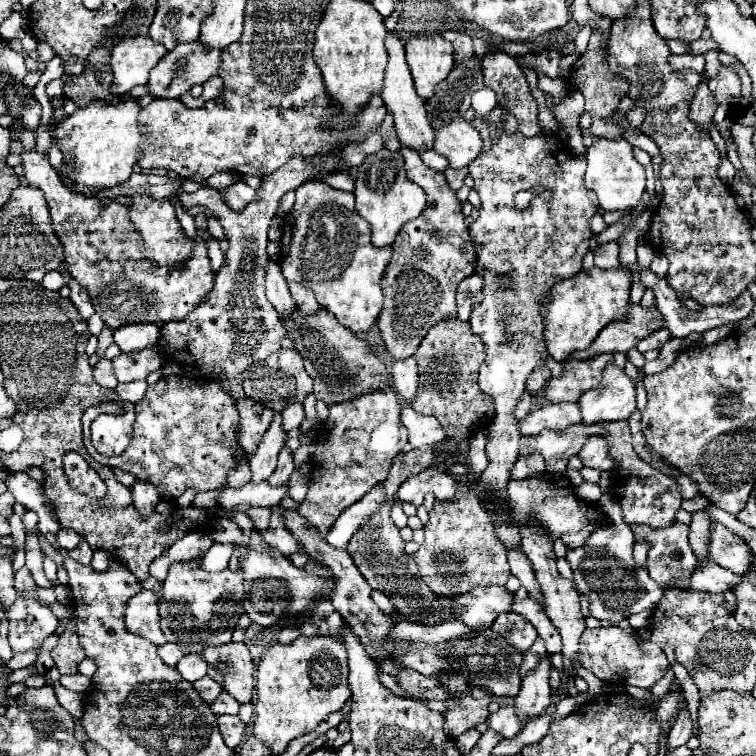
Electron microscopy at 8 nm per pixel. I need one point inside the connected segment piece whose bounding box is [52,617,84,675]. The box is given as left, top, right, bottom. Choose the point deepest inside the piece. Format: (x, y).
(66, 656)

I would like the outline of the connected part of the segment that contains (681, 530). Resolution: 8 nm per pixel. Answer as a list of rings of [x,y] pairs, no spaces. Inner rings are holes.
[[[672,523],[664,529],[648,529],[646,525],[632,525],[636,533],[636,541],[648,541],[652,545],[648,553],[648,575],[656,581],[656,585],[664,591],[668,589],[688,589],[690,573],[694,571],[698,559],[688,543],[688,525]]]

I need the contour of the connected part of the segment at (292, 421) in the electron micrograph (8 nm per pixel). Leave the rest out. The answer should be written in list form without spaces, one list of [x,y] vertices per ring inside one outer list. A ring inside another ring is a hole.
[[[288,405],[280,415],[282,415],[282,427],[286,431],[296,429],[304,421],[304,409],[302,409],[302,405]]]

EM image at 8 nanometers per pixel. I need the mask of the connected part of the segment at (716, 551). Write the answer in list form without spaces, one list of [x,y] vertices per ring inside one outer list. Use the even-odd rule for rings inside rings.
[[[714,527],[712,543],[708,547],[708,559],[738,575],[748,573],[754,563],[754,555],[748,543],[726,527]]]

